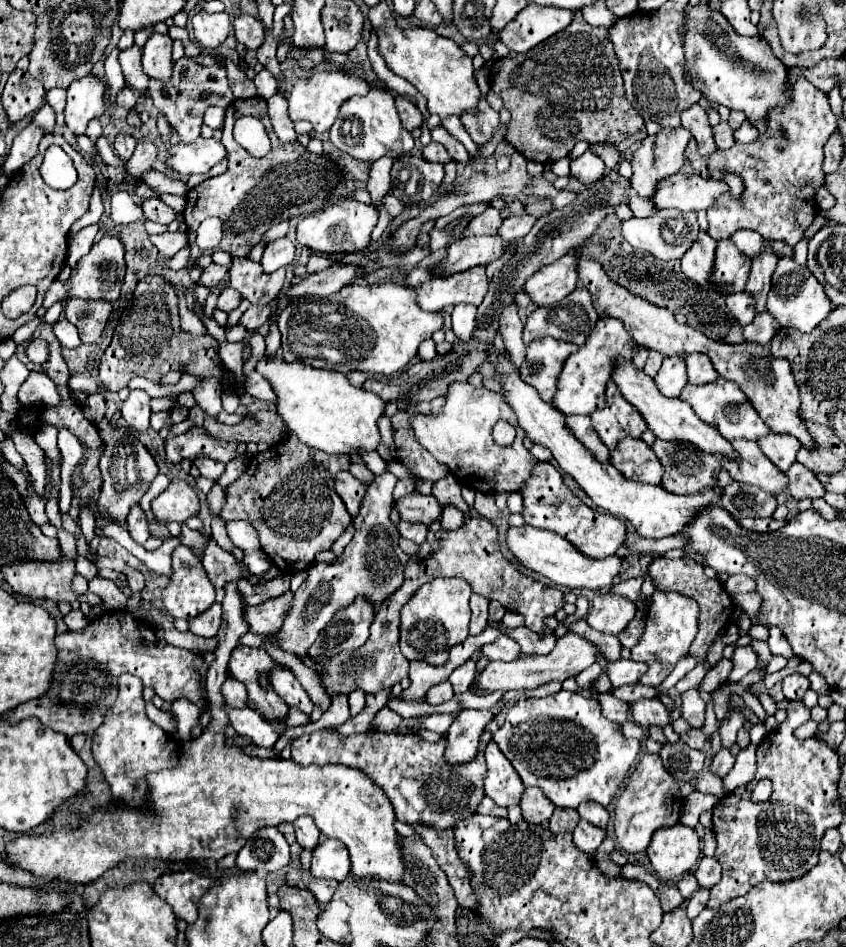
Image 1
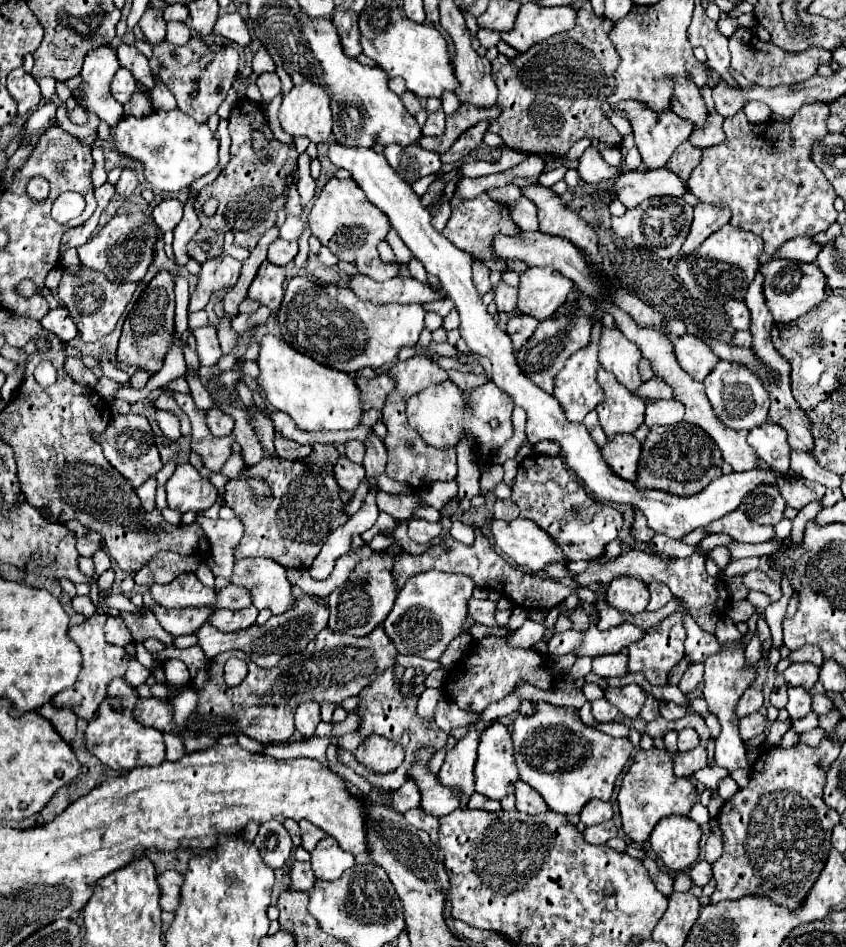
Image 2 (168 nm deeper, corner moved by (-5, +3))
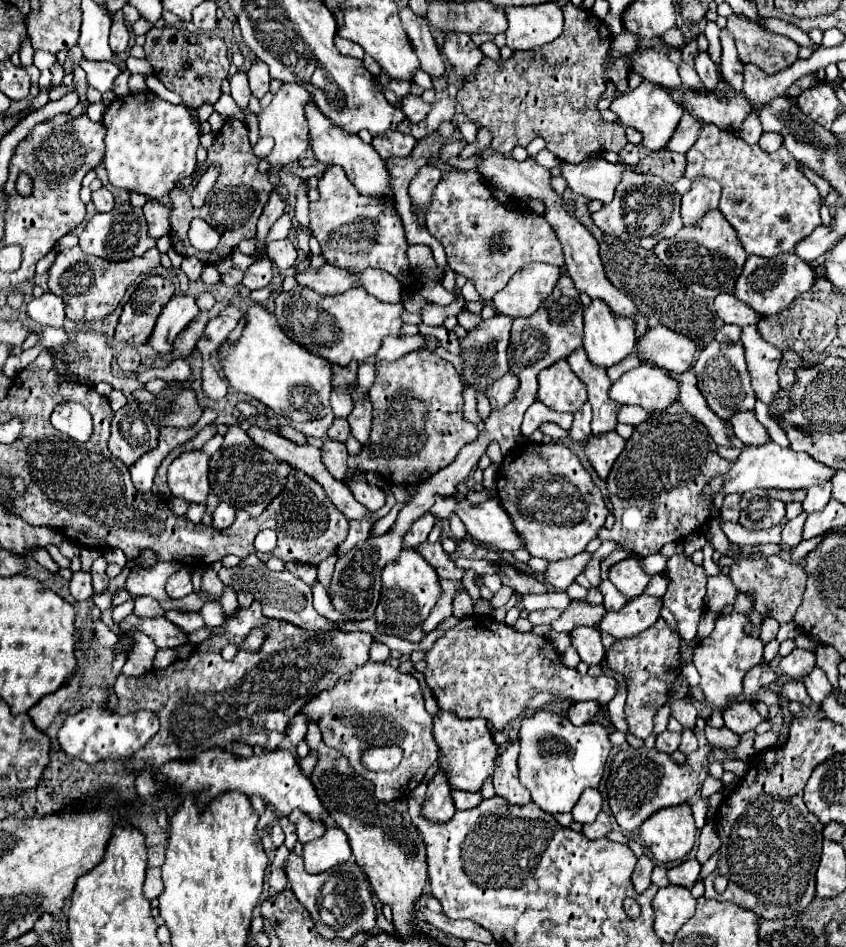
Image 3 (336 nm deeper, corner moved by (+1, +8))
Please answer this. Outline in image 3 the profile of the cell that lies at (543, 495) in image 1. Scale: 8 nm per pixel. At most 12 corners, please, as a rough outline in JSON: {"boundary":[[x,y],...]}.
{"boundary":[[520,443],[498,501],[532,557],[582,553],[608,509],[562,443]]}

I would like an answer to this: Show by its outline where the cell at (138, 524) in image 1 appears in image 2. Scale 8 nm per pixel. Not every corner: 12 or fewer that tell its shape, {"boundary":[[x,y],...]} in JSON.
{"boundary":[[156,480],[136,490],[144,510],[154,510]]}

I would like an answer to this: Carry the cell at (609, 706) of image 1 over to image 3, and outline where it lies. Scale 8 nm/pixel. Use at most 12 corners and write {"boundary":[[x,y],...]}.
{"boundary":[[582,701],[568,707],[572,725],[584,725],[598,713],[596,701]]}

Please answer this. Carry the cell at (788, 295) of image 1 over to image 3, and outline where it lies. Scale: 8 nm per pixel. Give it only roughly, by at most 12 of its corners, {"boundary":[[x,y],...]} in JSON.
{"boundary":[[748,255],[734,297],[780,313],[814,283],[798,255]]}

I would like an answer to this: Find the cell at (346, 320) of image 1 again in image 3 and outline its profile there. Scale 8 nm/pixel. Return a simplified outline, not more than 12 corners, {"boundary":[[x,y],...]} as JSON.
{"boundary":[[364,289],[276,297],[284,333],[346,367],[398,337],[402,303]]}

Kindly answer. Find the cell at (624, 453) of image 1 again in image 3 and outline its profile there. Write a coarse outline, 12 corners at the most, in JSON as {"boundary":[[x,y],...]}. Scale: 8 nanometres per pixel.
{"boundary":[[610,431],[592,435],[584,453],[600,479],[608,471],[624,439]]}

